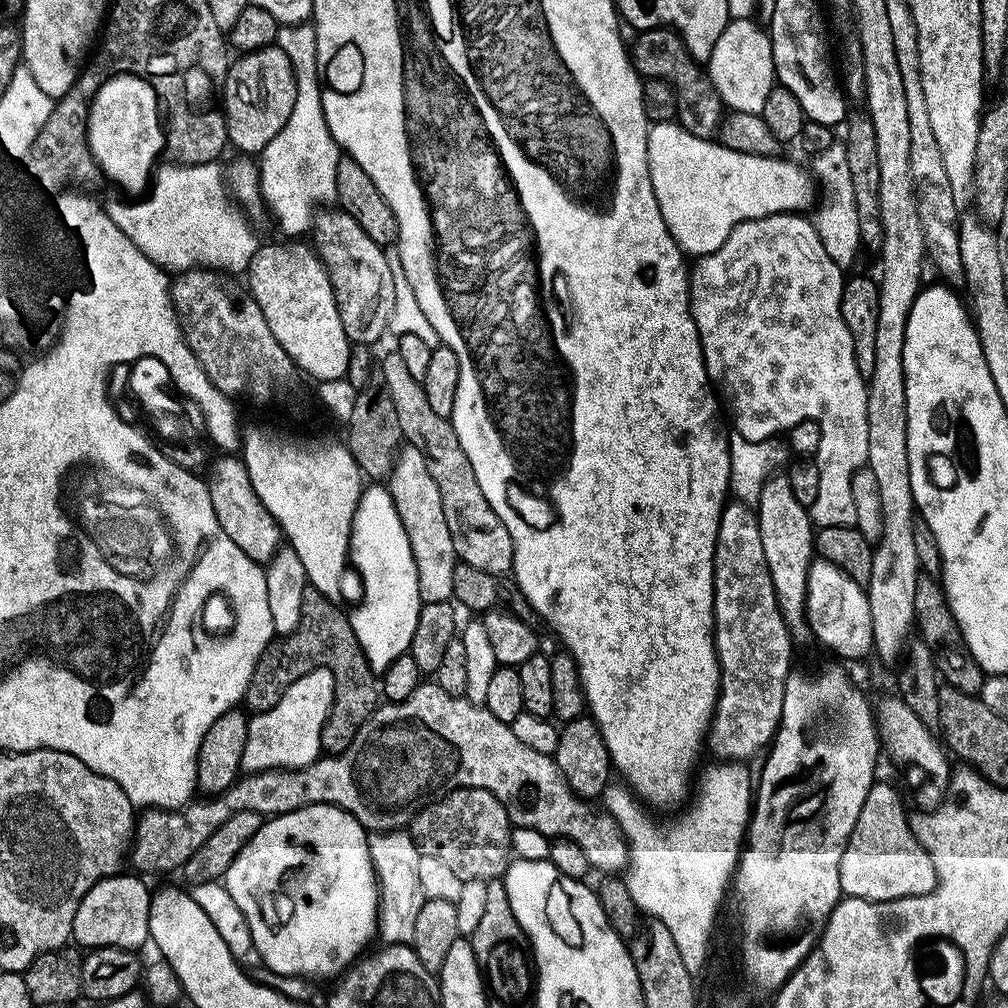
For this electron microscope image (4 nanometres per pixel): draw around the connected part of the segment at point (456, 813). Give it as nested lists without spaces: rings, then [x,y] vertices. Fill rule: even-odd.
[[[484,789],[453,790],[425,807],[410,825],[410,837],[420,855],[440,859],[464,883],[478,880],[491,883],[507,875],[513,855],[513,831],[505,805]]]

